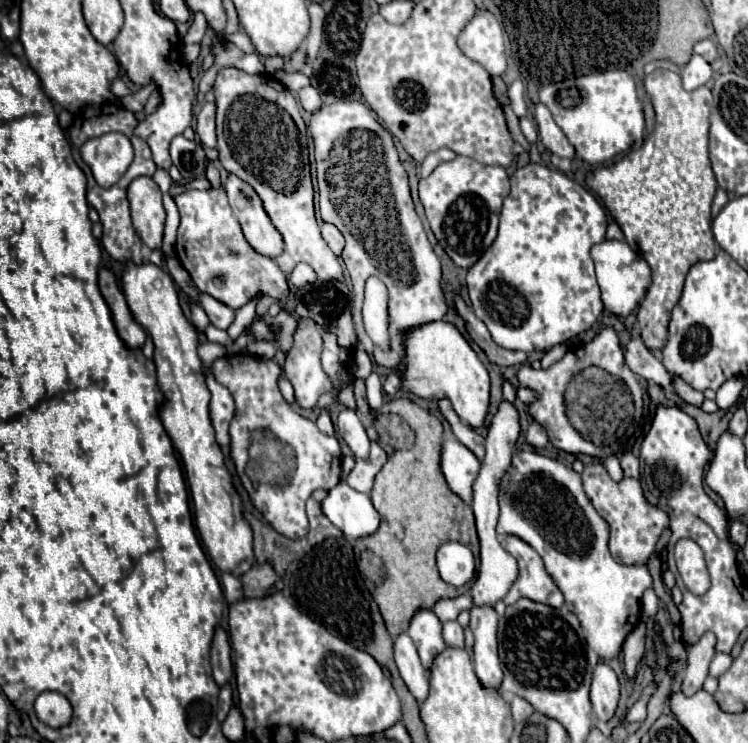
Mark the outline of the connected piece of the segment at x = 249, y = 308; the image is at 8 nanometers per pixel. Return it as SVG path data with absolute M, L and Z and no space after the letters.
M254 295L246 305L242 305L238 311L236 311L236 319L234 319L234 323L228 327L228 335L230 335L230 339L234 341L250 323L252 323L252 319L256 317L256 305L258 305L258 299L260 299L260 295Z

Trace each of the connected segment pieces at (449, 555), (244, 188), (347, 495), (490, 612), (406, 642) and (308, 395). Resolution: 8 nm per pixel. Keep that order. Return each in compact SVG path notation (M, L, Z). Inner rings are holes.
M448 541L448 543L442 543L436 551L436 567L442 581L446 581L448 585L460 587L474 577L476 561L472 551L466 545Z
M228 175L224 185L230 207L242 225L246 241L262 255L274 259L282 251L282 235L272 225L254 187L238 175Z
M340 481L320 503L322 513L348 537L358 539L376 531L380 517L366 493L350 489Z
M472 607L470 609L470 629L474 633L474 669L482 685L500 687L502 669L498 661L498 641L496 641L498 615L494 607Z
M402 633L394 641L394 661L398 665L400 677L404 679L408 691L422 703L428 695L428 677L426 669L420 663L418 651L408 637L408 633Z
M300 319L300 325L294 333L294 347L286 353L286 365L284 365L284 377L292 383L294 393L296 393L296 403L302 405L304 409L316 407L316 401L322 393L330 391L332 383L328 375L322 371L320 365L320 351L322 351L322 337L320 337L320 327L312 319Z

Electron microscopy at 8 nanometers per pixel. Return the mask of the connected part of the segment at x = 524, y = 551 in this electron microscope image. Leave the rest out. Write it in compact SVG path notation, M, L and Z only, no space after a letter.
M504 535L500 537L500 543L518 561L518 577L510 587L510 591L506 593L504 603L512 605L518 599L528 597L532 601L546 603L550 607L562 607L564 595L556 587L554 579L548 575L542 557L516 535Z

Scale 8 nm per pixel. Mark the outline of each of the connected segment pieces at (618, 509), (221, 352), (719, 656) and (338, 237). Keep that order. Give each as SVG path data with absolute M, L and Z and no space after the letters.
M594 459L592 463L588 463L584 467L582 483L584 483L584 491L590 497L596 511L610 525L610 553L612 553L612 557L624 565L646 563L648 557L654 553L660 533L668 525L668 515L664 511L656 509L654 505L646 503L638 479L624 477L622 481L614 481L606 473L602 461L598 461L598 459Z
M204 343L204 345L200 345L200 347L198 347L198 355L200 355L202 363L210 367L214 359L218 359L218 357L224 357L224 355L226 355L226 347L224 347L224 345L220 345L220 343Z
M716 653L712 663L710 663L710 675L714 677L720 677L728 667L732 665L732 657L726 655L726 653Z
M322 223L320 229L322 229L322 237L324 237L324 241L330 245L330 249L332 249L336 255L340 255L342 247L344 247L344 237L342 237L342 233L338 231L338 227L332 225L332 223Z

